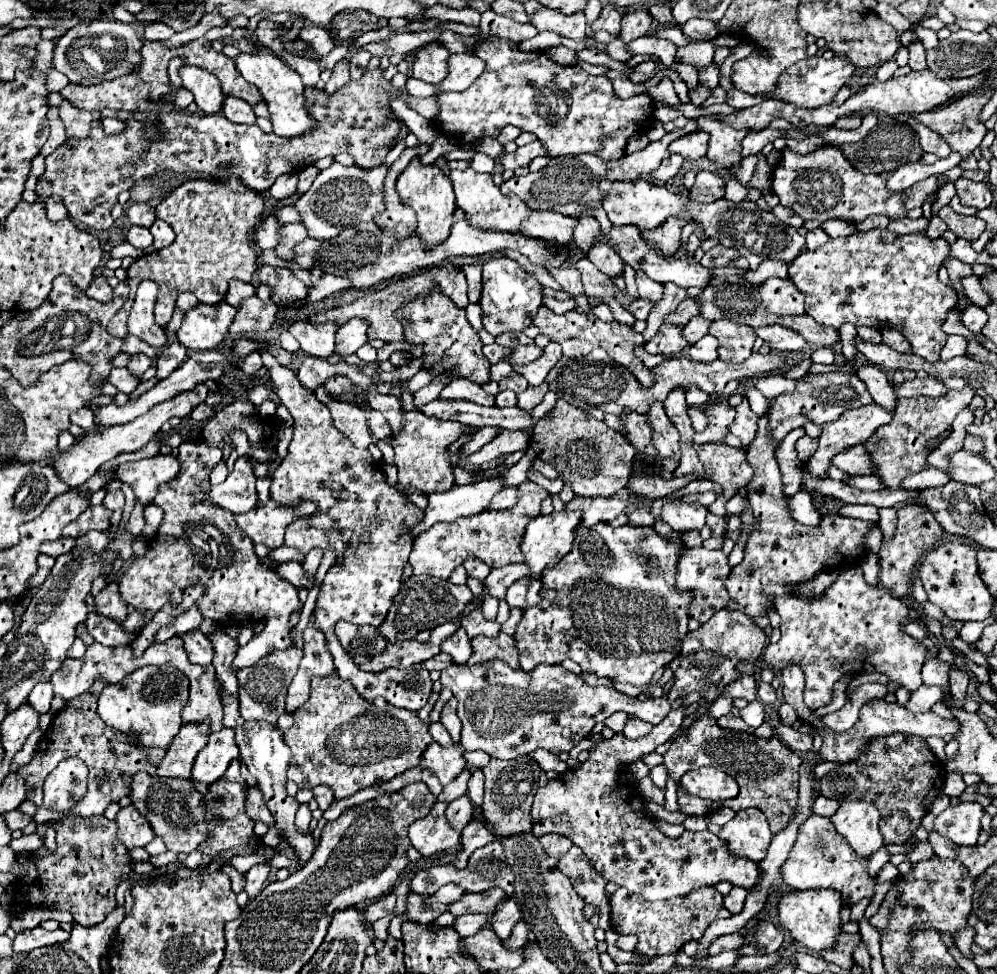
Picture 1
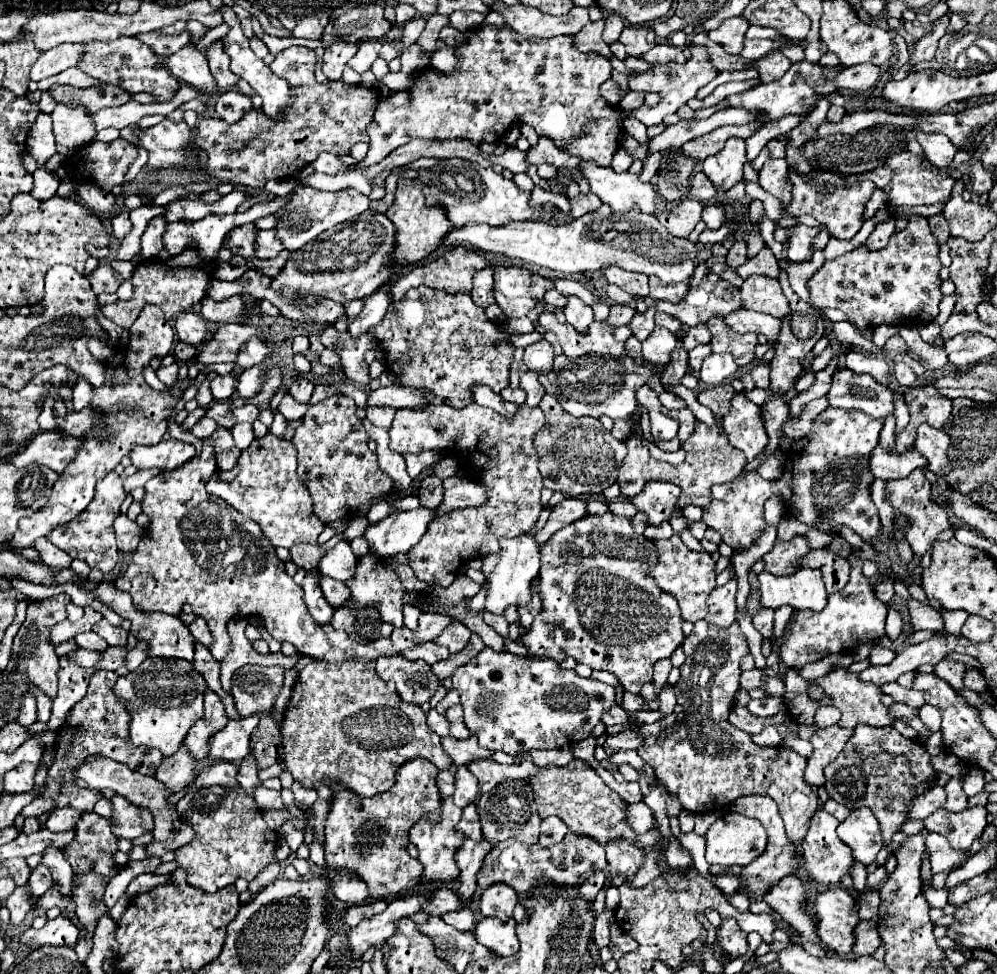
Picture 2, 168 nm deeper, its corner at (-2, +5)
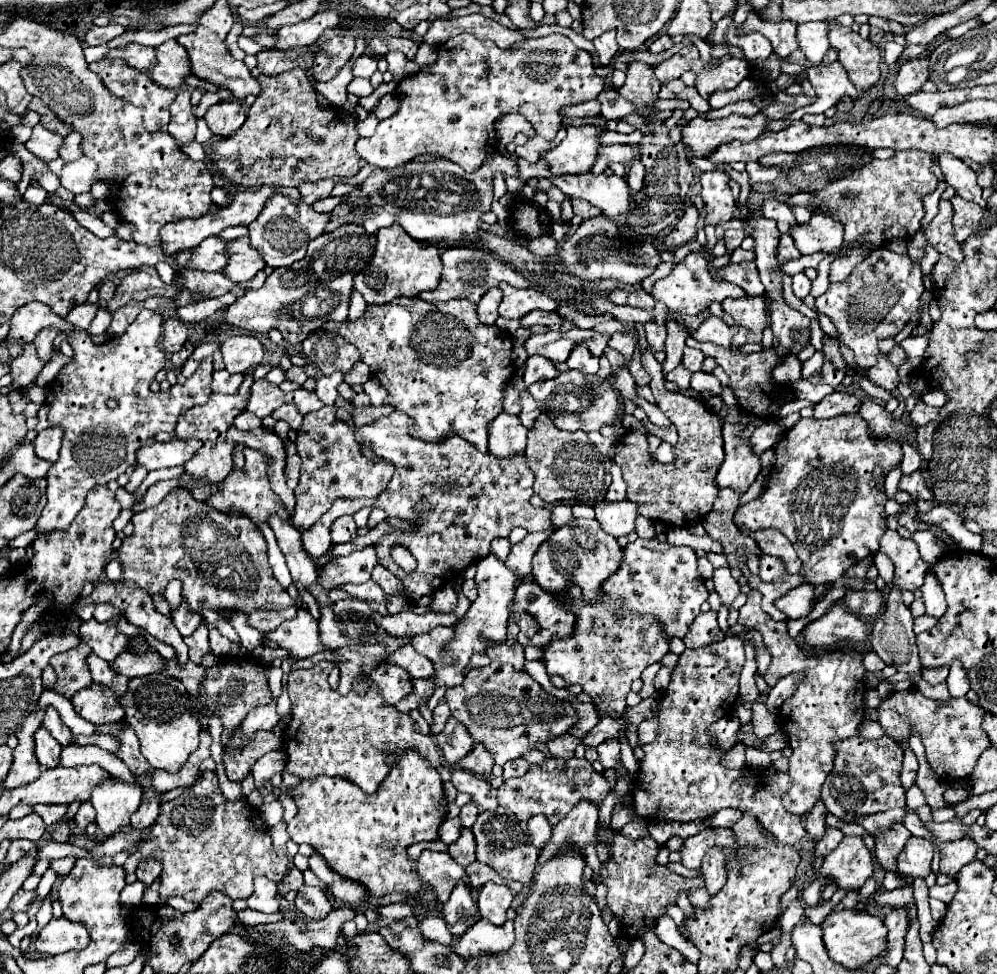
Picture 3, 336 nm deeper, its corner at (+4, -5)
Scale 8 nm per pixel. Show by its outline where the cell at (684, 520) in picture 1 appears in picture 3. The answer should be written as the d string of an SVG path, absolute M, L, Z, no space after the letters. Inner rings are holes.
M600 501L594 505L596 521L600 521L600 527L612 535L612 537L626 537L634 531L634 521L638 517L638 507L632 501Z

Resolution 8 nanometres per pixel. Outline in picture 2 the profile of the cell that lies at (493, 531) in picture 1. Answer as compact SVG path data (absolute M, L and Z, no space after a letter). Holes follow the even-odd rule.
M476 403L462 409L452 409L450 405L428 405L396 411L392 429L388 431L392 451L400 455L417 455L438 448L456 457L462 469L470 471L472 475L478 473L480 483L488 487L488 501L482 507L454 509L440 515L430 523L418 545L408 551L410 567L420 581L448 587L462 569L462 563L476 557L494 555L494 551L498 551L500 537L518 537L534 529L543 509L540 491L544 485L538 471L538 455L532 445L532 437L542 425L542 411L526 405L520 405L512 419L504 419L504 415Z

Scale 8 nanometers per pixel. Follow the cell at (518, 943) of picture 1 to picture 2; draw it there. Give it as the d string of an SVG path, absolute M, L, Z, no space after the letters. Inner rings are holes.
M482 919L474 929L478 941L492 949L498 957L514 955L518 951L518 937L516 937L516 923L510 919L508 923L502 923L498 919Z

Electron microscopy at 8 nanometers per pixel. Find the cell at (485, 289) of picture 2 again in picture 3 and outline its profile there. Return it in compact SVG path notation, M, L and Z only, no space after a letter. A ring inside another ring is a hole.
M492 287L478 303L478 317L484 325L494 325L498 319L498 305L502 301L502 293L498 287Z

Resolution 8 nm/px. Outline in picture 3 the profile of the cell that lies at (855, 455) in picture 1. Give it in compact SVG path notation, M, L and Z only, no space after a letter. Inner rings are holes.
M916 471L912 475L904 475L902 481L900 481L900 489L910 493L912 497L918 497L918 499L924 499L924 501L932 499L932 491L930 491L930 487L926 487L920 471Z

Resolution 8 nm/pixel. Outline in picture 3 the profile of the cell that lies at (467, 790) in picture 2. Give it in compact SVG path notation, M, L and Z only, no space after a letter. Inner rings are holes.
M468 803L468 805L464 805L464 807L462 807L462 811L460 811L462 825L464 825L466 829L472 829L472 825L476 823L478 813L480 813L480 809L478 809L478 805L476 805L476 803Z

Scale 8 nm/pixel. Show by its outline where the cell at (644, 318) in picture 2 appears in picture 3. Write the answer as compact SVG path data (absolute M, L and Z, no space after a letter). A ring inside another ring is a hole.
M614 333L608 347L618 351L624 359L630 359L634 353L634 337L632 333Z

